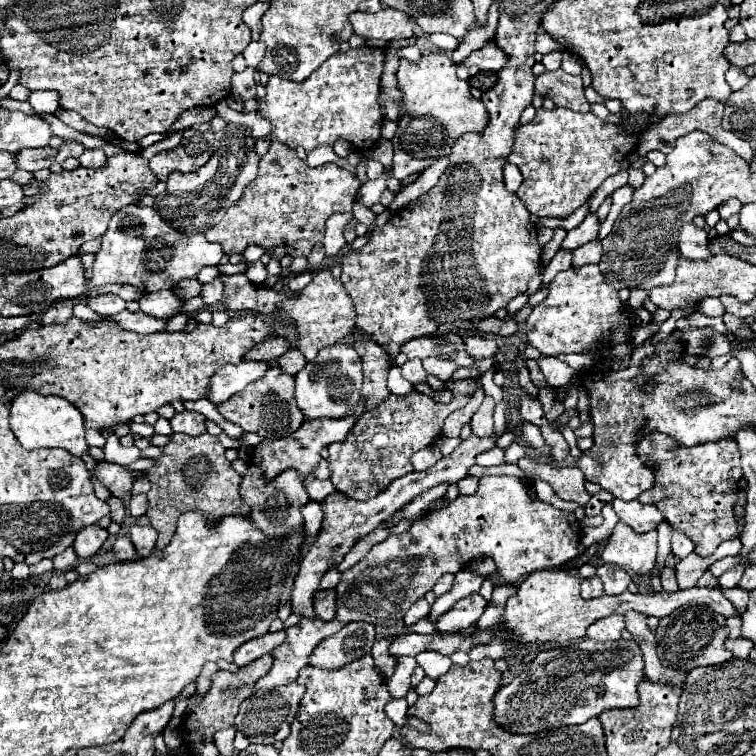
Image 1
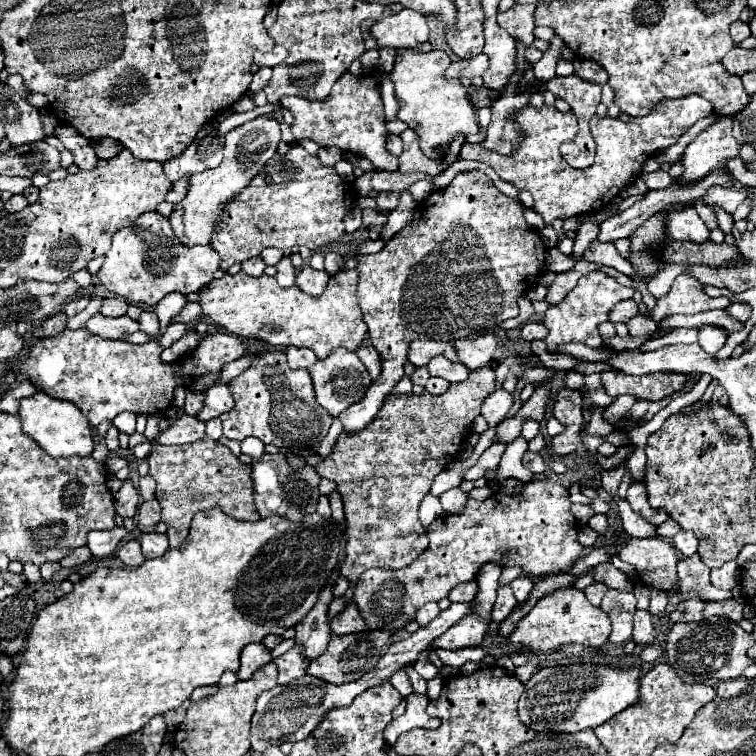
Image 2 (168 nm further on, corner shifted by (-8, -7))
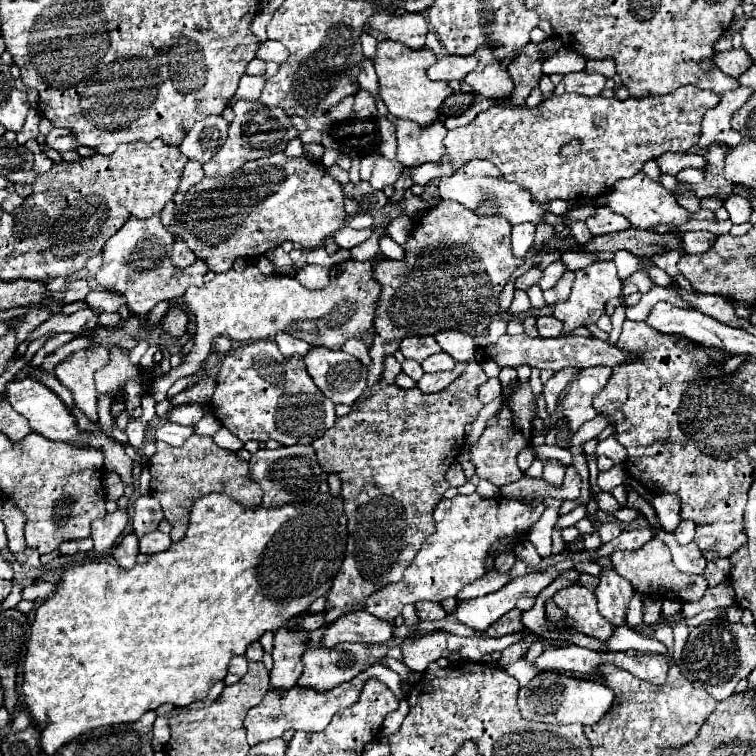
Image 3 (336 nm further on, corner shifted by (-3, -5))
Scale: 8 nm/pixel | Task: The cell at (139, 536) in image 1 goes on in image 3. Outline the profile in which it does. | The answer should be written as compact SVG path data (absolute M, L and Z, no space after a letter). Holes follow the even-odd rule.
M161 530L149 532L139 538L139 552L143 554L157 554L157 552L167 550L169 546L171 546L171 538L169 534L163 534Z

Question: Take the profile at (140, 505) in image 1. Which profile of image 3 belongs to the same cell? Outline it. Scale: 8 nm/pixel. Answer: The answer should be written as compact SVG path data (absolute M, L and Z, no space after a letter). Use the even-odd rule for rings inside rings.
M145 494L145 496L139 496L135 500L133 516L131 516L131 526L133 526L133 532L137 536L145 536L147 532L157 530L161 520L163 520L163 512L161 512L159 502L153 496Z

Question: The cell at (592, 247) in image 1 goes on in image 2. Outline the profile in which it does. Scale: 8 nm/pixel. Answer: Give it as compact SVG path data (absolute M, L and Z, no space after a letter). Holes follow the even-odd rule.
M594 240L594 242L586 248L584 260L612 266L612 268L616 268L618 272L622 272L622 274L626 274L626 276L636 276L636 272L638 272L638 270L634 268L634 264L632 264L630 260L624 260L624 258L618 254L618 250L614 248L614 244L610 244L610 242L604 242L604 244L602 244L602 242Z

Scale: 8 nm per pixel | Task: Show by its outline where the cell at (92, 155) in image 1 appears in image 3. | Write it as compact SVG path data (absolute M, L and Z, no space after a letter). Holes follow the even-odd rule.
M53 128L47 134L47 144L53 150L57 150L59 154L63 154L63 152L69 152L69 150L75 150L77 148L77 138L75 138L75 134L71 134L65 128Z

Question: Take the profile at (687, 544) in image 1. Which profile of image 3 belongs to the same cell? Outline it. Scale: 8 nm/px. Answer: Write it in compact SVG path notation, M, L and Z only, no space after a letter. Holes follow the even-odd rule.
M681 520L681 524L675 528L673 534L679 544L689 544L695 536L695 524L691 520Z

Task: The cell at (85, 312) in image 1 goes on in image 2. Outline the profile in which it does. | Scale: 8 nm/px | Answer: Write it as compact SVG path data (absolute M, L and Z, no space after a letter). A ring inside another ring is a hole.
M100 312L94 314L86 324L84 324L86 330L90 330L92 334L100 336L100 338L122 338L122 336L128 336L132 332L138 330L138 322L132 320L130 316L118 316L118 318L108 318L108 316L102 316Z

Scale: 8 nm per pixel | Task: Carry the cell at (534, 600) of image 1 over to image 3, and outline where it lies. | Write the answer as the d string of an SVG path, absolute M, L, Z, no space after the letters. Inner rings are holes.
M579 584L555 592L553 602L565 612L565 626L571 632L581 632L595 640L607 640L615 630L603 616L599 616L595 594Z

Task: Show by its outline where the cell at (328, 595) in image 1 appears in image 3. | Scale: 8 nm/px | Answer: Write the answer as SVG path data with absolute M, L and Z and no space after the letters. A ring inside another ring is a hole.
M365 610L347 612L345 616L331 622L321 638L321 644L327 648L339 642L387 642L393 636L393 622L375 618Z

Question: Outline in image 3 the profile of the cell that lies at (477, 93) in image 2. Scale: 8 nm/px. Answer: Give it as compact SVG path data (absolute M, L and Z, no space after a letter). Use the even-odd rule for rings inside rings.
M453 93L445 100L442 106L442 112L445 116L459 115L472 102L474 93Z

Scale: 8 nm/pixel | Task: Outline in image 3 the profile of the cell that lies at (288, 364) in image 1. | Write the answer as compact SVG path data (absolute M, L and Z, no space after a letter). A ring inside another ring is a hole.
M281 334L281 336L277 336L275 342L277 342L277 346L279 346L279 350L281 350L281 354L283 354L285 358L291 358L291 356L295 356L295 354L299 354L299 356L307 356L307 352L311 350L311 346L309 346L307 342L297 340L297 338L289 336L289 334Z

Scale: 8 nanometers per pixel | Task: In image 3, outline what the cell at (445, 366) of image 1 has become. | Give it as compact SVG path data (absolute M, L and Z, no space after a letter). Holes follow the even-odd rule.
M439 352L439 354L431 354L429 358L423 360L423 370L427 374L435 374L435 372L449 372L457 366L457 362L447 354L447 352Z

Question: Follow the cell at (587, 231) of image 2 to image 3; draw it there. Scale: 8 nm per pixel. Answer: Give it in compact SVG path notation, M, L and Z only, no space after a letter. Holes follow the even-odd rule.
M601 206L595 216L591 216L591 218L585 220L585 224L587 224L587 228L591 230L593 236L603 236L603 234L609 234L609 232L627 230L631 226L629 220L625 220L625 216L615 214L607 206Z

